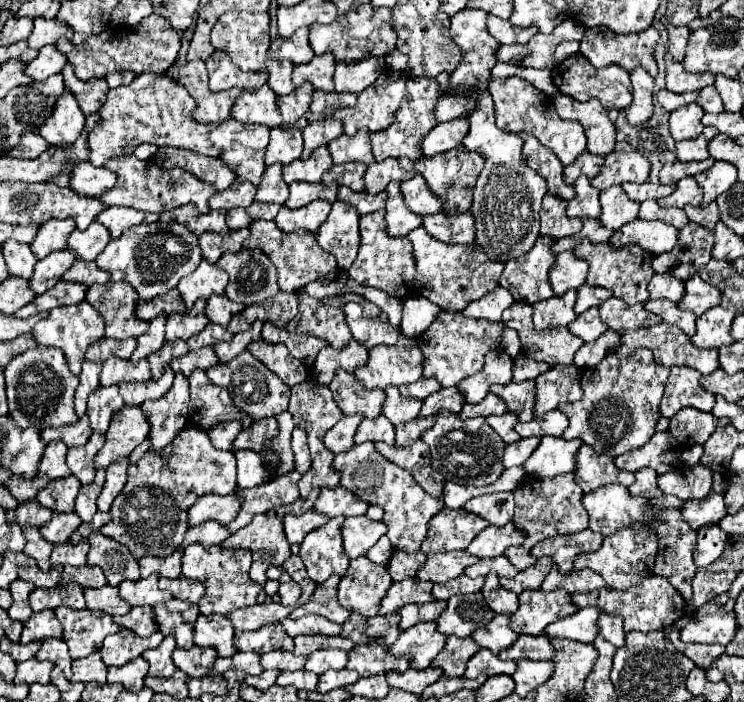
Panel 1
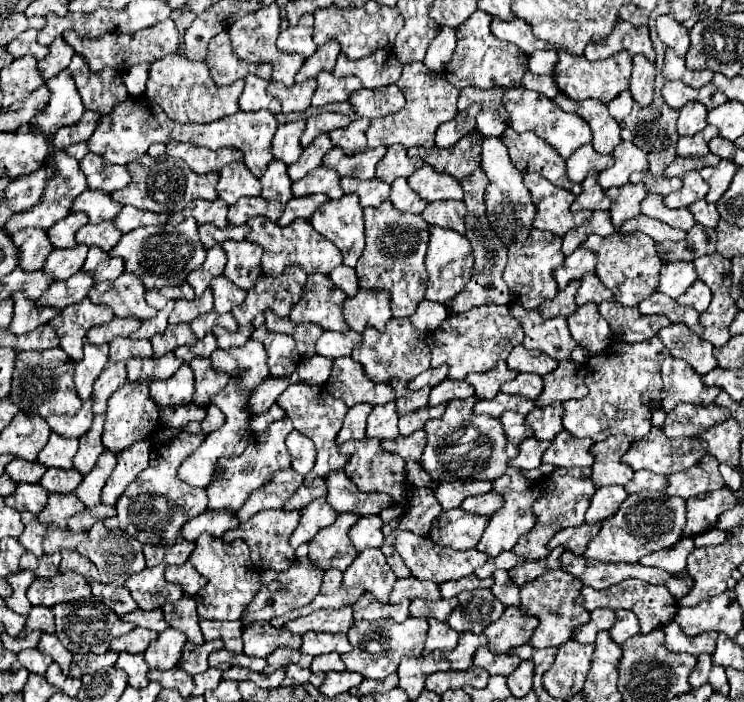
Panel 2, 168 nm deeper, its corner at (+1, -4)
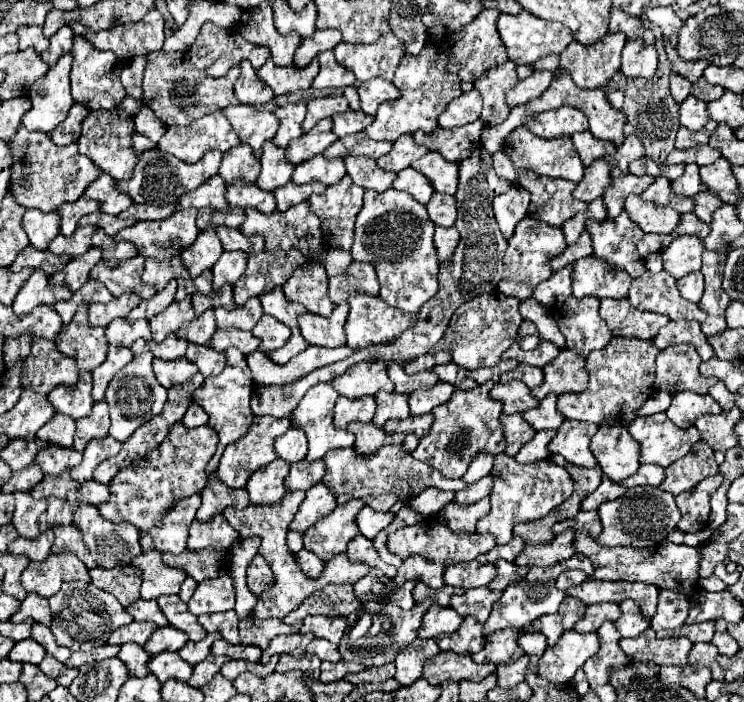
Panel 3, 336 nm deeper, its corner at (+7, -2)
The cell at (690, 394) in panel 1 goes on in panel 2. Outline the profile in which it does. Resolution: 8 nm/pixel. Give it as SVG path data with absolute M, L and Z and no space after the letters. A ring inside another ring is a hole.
M672 356L662 362L662 380L662 408L666 412L680 402L710 404L720 392L720 388L716 386L704 386L702 378L688 362Z

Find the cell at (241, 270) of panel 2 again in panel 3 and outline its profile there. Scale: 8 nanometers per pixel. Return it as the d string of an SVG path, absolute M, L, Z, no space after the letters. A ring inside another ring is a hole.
M220 226L220 228L216 228L216 234L218 234L218 238L220 238L220 242L222 242L222 246L224 246L226 252L230 252L230 248L242 250L242 252L248 252L248 250L254 252L252 240L246 238L246 236L242 236L240 230L230 230L226 226Z

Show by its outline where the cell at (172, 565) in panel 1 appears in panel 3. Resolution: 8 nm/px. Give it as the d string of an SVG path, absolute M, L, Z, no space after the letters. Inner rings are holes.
M198 494L180 500L168 512L168 516L164 516L162 528L152 528L148 532L140 532L142 550L144 552L158 550L158 552L172 552L172 554L184 552L186 540L188 540L188 528L194 522L198 506L200 506Z

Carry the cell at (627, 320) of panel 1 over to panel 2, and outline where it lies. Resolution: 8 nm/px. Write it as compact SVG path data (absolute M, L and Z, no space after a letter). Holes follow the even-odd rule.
M616 300L602 302L598 310L612 326L616 338L622 342L642 342L656 336L660 328L672 324L666 316L644 316L638 312L638 308L622 306Z

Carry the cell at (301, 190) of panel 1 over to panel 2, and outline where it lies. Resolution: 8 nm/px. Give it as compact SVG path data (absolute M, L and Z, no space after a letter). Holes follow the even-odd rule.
M322 164L314 168L310 174L306 174L306 178L300 178L292 184L292 194L296 198L316 192L324 192L328 198L342 198L344 192L340 188L340 176L336 174L336 170Z

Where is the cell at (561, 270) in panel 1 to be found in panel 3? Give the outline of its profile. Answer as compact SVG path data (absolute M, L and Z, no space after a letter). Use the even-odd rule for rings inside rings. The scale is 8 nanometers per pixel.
M584 230L576 244L568 246L560 256L556 256L556 258L550 260L550 268L552 268L552 272L558 272L560 268L566 268L568 264L574 264L576 260L586 258L586 256L590 256L590 254L592 254L592 240L590 240L588 232Z

